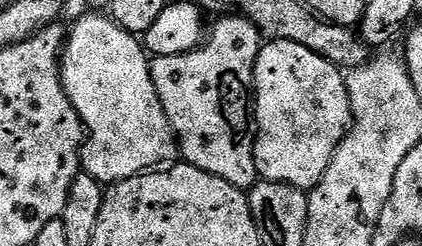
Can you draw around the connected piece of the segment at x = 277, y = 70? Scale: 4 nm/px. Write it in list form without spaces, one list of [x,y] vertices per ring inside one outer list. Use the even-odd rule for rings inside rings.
[[[270,40],[262,43],[261,53],[255,62],[255,82],[253,83],[253,103],[255,105],[255,166],[261,180],[270,180],[276,184],[295,186],[302,190],[312,190],[315,185],[327,174],[327,166],[331,166],[331,158],[337,153],[337,147],[345,141],[353,127],[353,111],[351,110],[351,98],[347,76],[342,69],[335,67],[327,58],[319,58],[319,54],[311,54],[307,46],[299,46],[299,42],[287,42],[286,40]]]

